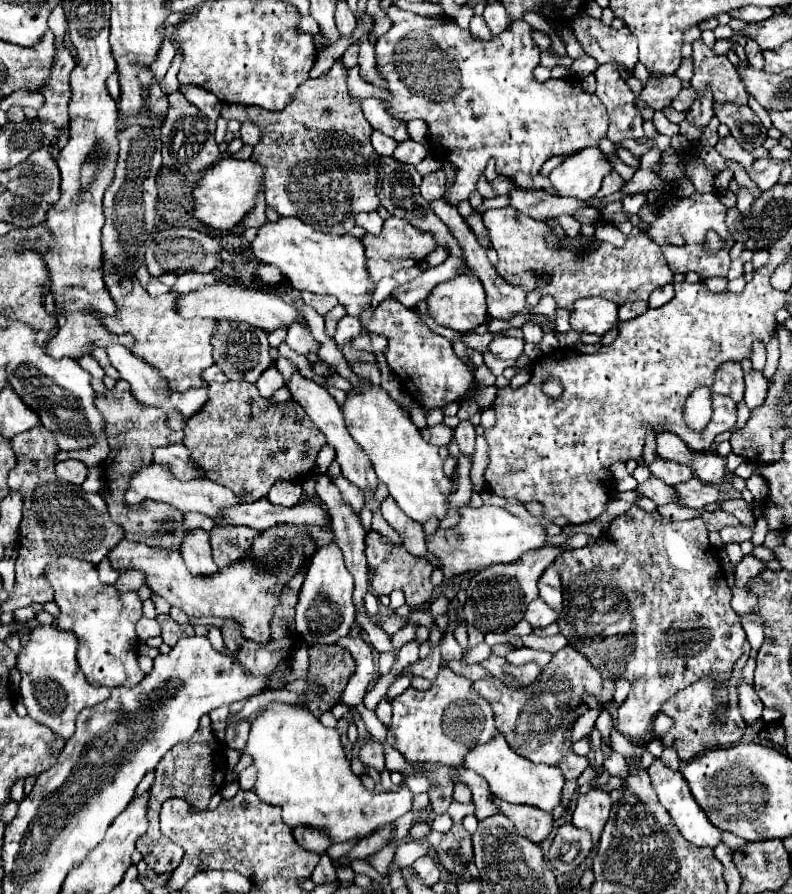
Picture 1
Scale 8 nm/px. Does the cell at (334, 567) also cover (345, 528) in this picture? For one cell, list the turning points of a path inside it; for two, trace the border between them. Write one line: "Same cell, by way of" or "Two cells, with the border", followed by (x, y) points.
Two cells, with the border (334, 542), (340, 547), (341, 554), (344, 554), (345, 566), (352, 574), (355, 583), (353, 602), (358, 611)

